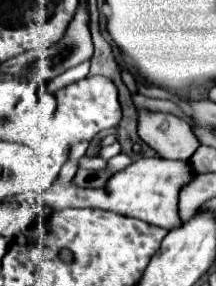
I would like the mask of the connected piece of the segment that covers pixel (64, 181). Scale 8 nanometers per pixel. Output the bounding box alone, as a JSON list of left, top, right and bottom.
[44,141,194,229]

